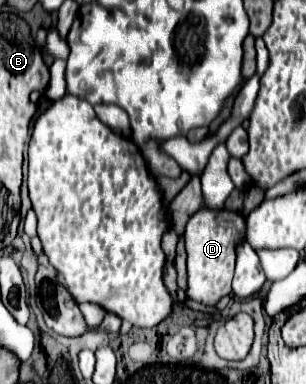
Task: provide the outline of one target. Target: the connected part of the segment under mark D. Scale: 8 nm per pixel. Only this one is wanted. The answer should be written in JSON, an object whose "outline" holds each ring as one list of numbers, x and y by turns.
{"outline":[[199,210,191,216,185,230,185,246,187,246,187,296,201,304,215,304,219,298,231,294,231,278,235,268,235,250,245,240,247,224,239,212,231,210]]}

